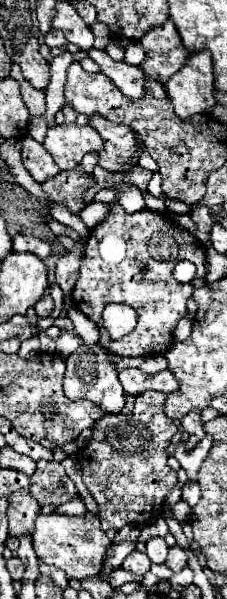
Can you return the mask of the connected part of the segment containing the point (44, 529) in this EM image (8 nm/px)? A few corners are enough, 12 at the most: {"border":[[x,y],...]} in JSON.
{"border":[[40,514],[34,550],[68,580],[102,572],[96,514]]}

